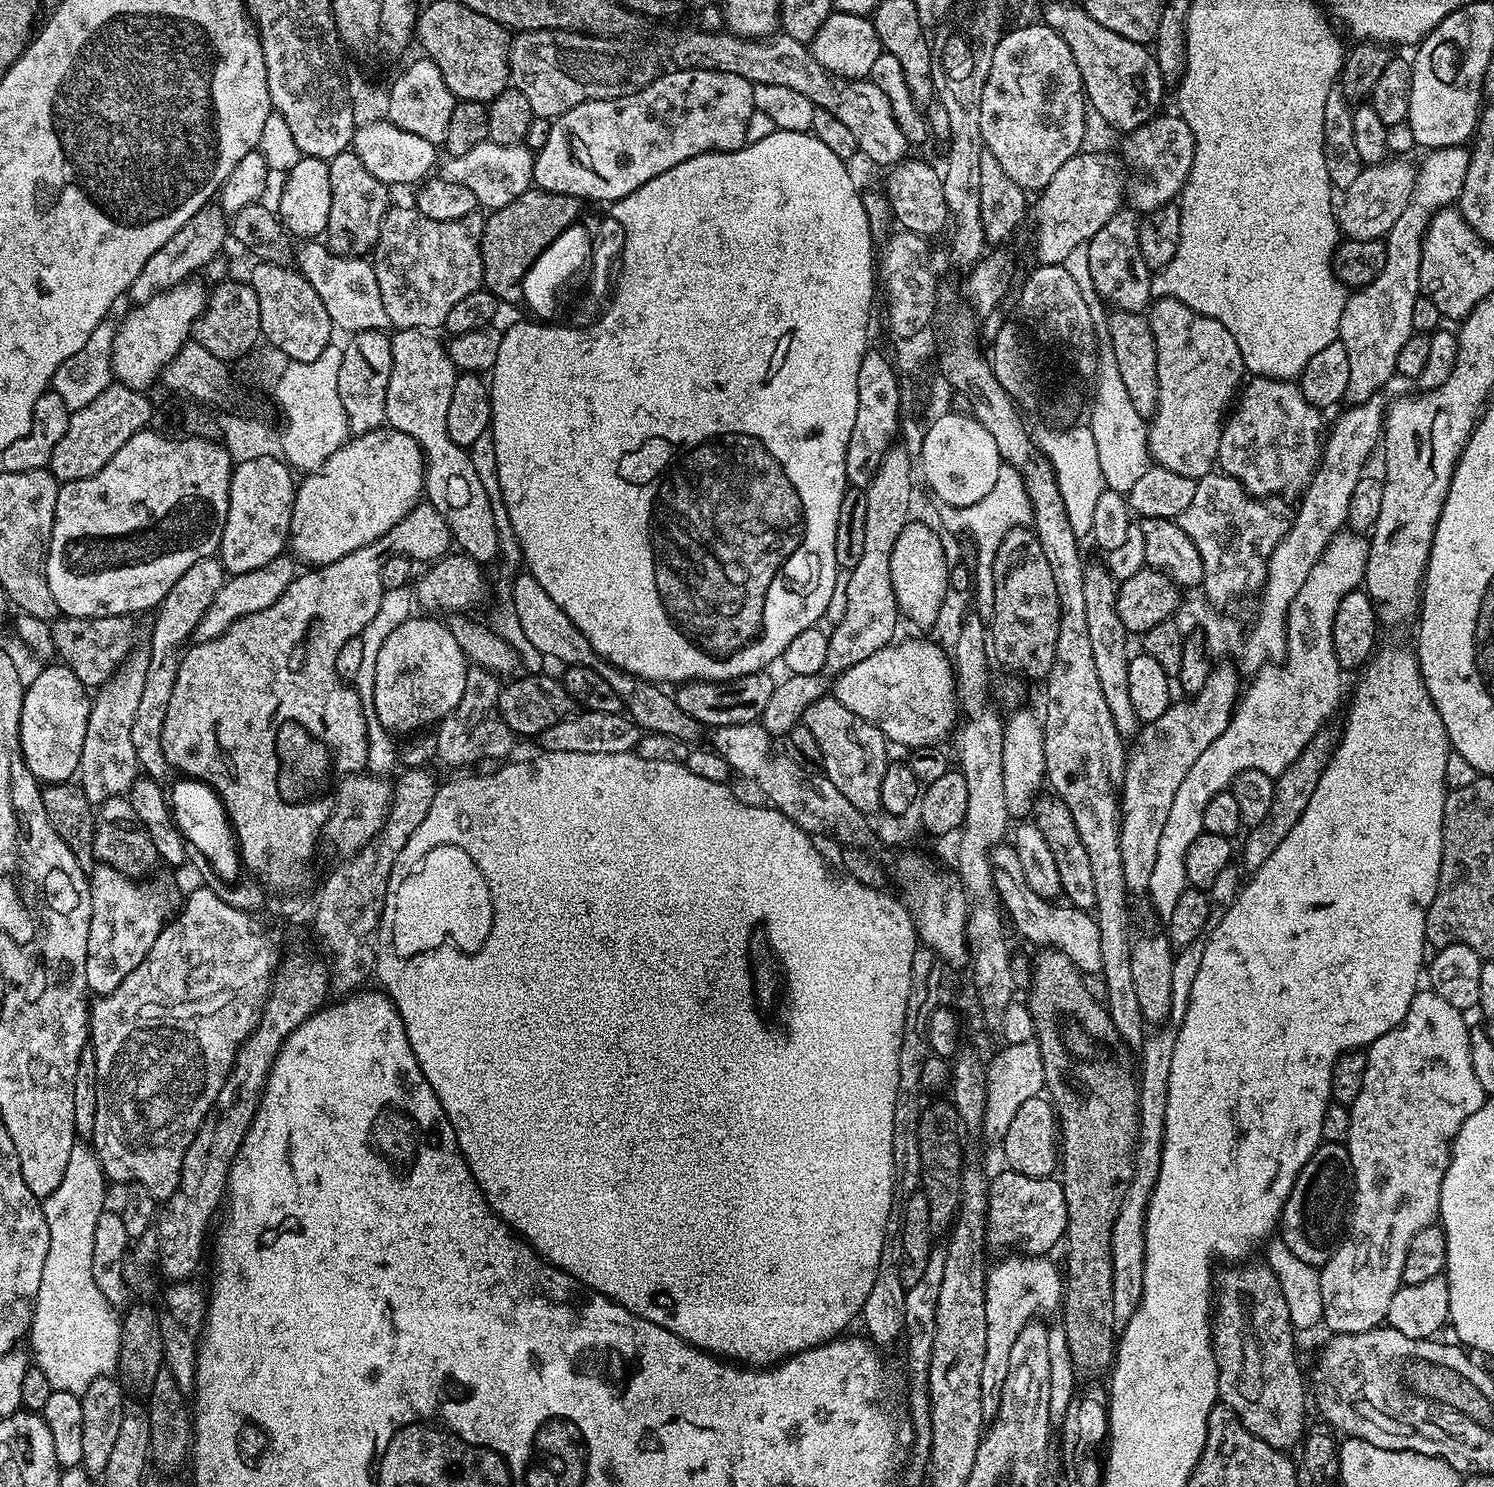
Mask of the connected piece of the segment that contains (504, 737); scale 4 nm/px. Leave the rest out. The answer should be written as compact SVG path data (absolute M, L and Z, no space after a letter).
M469 667L466 674L466 690L462 690L462 702L435 729L436 760L448 768L464 768L467 764L476 764L479 760L503 761L512 748L514 734L500 717L501 685L497 677L487 669Z

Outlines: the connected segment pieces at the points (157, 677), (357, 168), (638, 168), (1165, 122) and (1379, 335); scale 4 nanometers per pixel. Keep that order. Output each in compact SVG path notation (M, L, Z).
M208 557L199 560L170 588L170 593L166 594L166 598L154 614L156 618L152 628L152 638L148 642L146 679L143 682L142 694L139 695L130 738L133 739L137 765L141 771L161 784L165 783L166 778L172 774L172 769L166 762L165 752L162 750L161 736L166 710L169 709L174 678L177 676L180 653L183 649L182 641L195 633L197 624L201 622L201 618L214 602L225 579L226 573L219 559Z
M354 151L338 154L328 161L330 170L330 218L326 243L333 256L367 257L376 247L376 239L382 226L382 218L387 214L389 185L383 184L366 166Z
M681 68L657 75L652 83L629 96L613 100L587 100L574 110L551 121L546 144L535 153L532 178L535 187L554 194L576 196L583 202L608 200L615 202L634 194L638 186L646 186L650 178L666 174L678 162L707 152L733 152L743 148L748 136L748 123L756 112L753 85L738 74Z
M1157 114L1152 117L1148 123L1136 128L1131 134L1125 135L1123 159L1126 161L1127 167L1134 173L1141 172L1141 176L1134 175L1131 177L1130 183L1126 188L1126 200L1129 205L1137 213L1143 214L1153 212L1166 204L1173 203L1179 197L1180 191L1184 188L1184 181L1190 174L1190 166L1194 162L1194 134L1190 130L1190 126L1186 126L1184 119L1179 114L1172 116L1164 116L1165 114Z
M1464 146L1434 148L1416 168L1416 185L1412 200L1402 210L1398 222L1390 226L1384 240L1386 266L1382 274L1364 288L1357 288L1344 301L1339 340L1346 346L1346 358L1350 358L1350 382L1346 386L1344 400L1349 405L1360 404L1377 395L1380 387L1396 376L1396 363L1406 338L1413 334L1412 315L1414 302L1422 295L1420 290L1420 266L1422 264L1422 238L1428 223L1440 208L1455 205L1462 194L1462 182L1466 182L1466 170L1470 152Z

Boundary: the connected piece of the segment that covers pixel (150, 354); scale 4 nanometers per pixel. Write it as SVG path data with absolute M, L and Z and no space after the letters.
M189 278L139 306L130 307L112 339L112 375L119 383L128 388L148 390L155 380L157 383L170 358L178 354L183 344L189 343L194 322L208 303L209 289L196 280Z

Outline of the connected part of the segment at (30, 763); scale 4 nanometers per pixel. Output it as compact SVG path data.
M52 662L37 674L33 680L27 681L24 690L24 701L22 702L22 718L20 719L20 741L22 742L22 754L24 755L24 761L26 766L30 770L30 774L34 774L37 780L43 782L45 785L49 784L63 784L71 781L73 777L80 771L80 759L82 758L82 742L86 742L86 726L88 725L88 719L90 718L90 710L92 709L92 700L90 699L89 689L85 688L84 683L76 677L72 671L68 669L68 665L63 662Z

